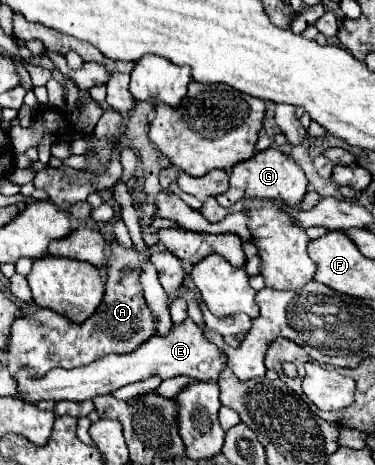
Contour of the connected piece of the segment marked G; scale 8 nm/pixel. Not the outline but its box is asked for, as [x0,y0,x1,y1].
[216,148,308,206]

